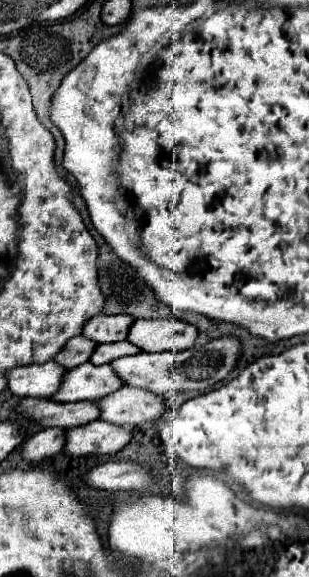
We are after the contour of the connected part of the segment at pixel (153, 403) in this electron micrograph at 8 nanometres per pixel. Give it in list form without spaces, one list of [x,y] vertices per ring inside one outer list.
[[[123,386],[117,392],[99,400],[101,420],[119,426],[139,426],[147,420],[157,420],[165,414],[167,402],[163,396],[153,394],[145,388]]]

